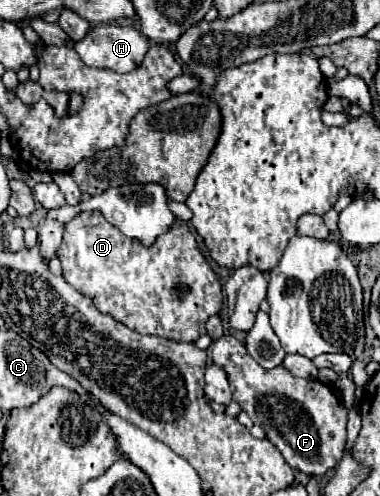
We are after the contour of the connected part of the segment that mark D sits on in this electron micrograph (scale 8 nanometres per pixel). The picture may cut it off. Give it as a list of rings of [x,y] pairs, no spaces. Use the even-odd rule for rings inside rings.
[[[80,213],[66,225],[58,257],[62,261],[62,275],[72,287],[90,297],[98,311],[114,317],[118,323],[138,333],[150,333],[174,341],[196,341],[206,333],[208,317],[216,315],[222,307],[220,281],[198,251],[196,239],[190,233],[188,225],[182,221],[174,223],[164,235],[160,235],[152,247],[142,247],[142,243],[126,239],[102,217],[102,213]]]

